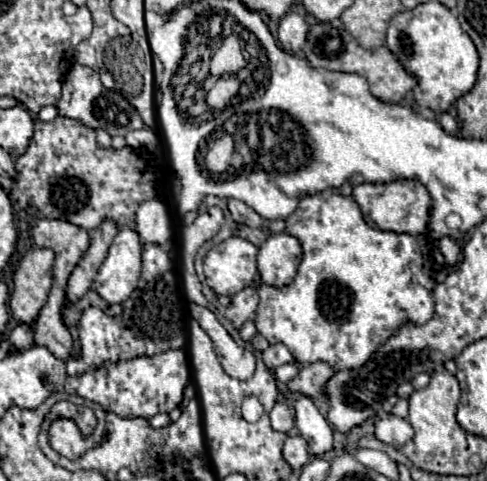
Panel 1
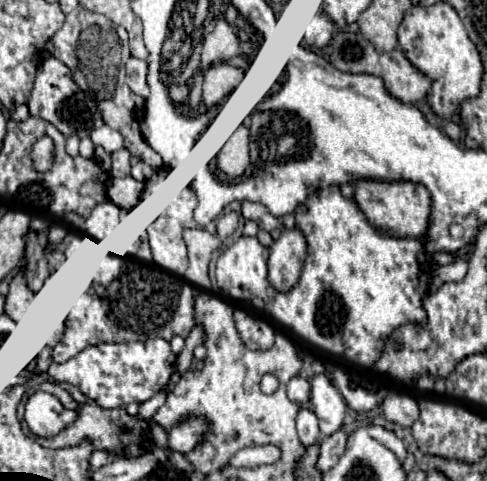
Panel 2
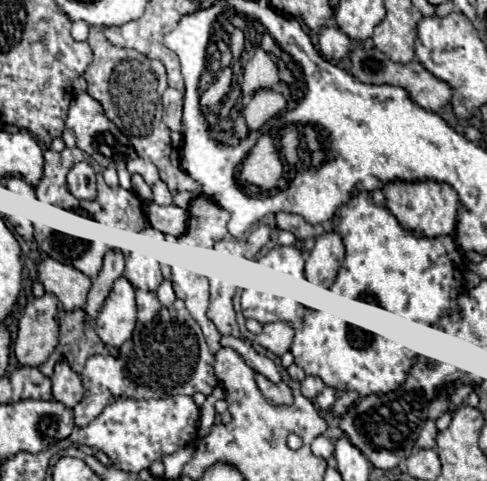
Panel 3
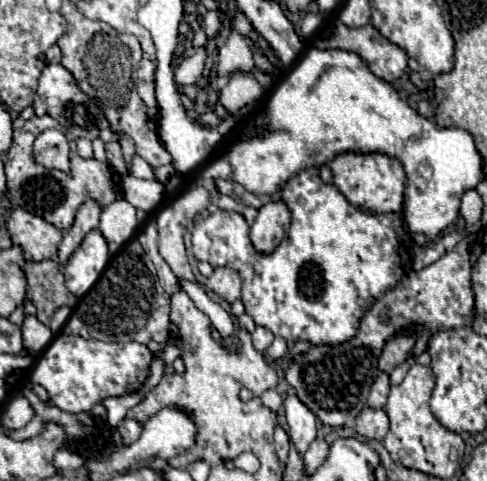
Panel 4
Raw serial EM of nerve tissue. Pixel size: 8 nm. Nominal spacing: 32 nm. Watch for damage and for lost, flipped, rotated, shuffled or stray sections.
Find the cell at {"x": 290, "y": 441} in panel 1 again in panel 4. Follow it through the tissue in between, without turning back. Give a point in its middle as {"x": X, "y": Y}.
{"x": 282, "y": 442}

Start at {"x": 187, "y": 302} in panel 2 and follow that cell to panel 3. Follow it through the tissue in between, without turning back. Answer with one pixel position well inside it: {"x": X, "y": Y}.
{"x": 170, "y": 360}

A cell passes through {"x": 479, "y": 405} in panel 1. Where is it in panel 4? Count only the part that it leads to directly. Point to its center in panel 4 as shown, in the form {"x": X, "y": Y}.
{"x": 468, "y": 364}

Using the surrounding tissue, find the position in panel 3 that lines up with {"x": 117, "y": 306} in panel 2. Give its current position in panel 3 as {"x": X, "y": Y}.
{"x": 133, "y": 365}

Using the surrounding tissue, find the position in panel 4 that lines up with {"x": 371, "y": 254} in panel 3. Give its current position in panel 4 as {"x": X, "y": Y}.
{"x": 318, "y": 228}

